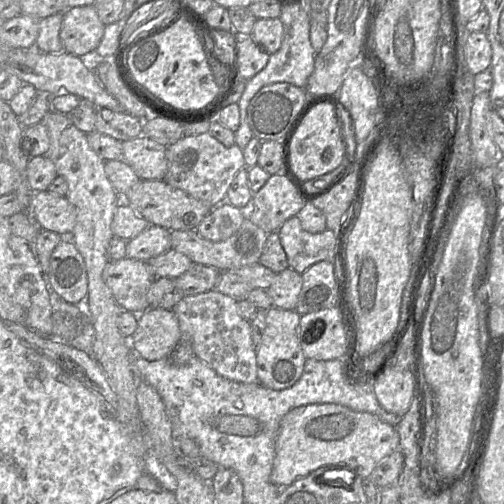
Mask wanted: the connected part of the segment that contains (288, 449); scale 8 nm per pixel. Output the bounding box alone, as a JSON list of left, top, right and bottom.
[270,404,399,487]

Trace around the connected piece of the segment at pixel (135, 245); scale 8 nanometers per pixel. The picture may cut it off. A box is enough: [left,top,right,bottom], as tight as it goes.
[124,224,172,259]

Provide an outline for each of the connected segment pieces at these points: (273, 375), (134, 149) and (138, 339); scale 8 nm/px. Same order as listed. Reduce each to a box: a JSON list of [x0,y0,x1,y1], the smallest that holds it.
[[257,309,306,390],[120,135,168,179],[130,308,182,361]]

